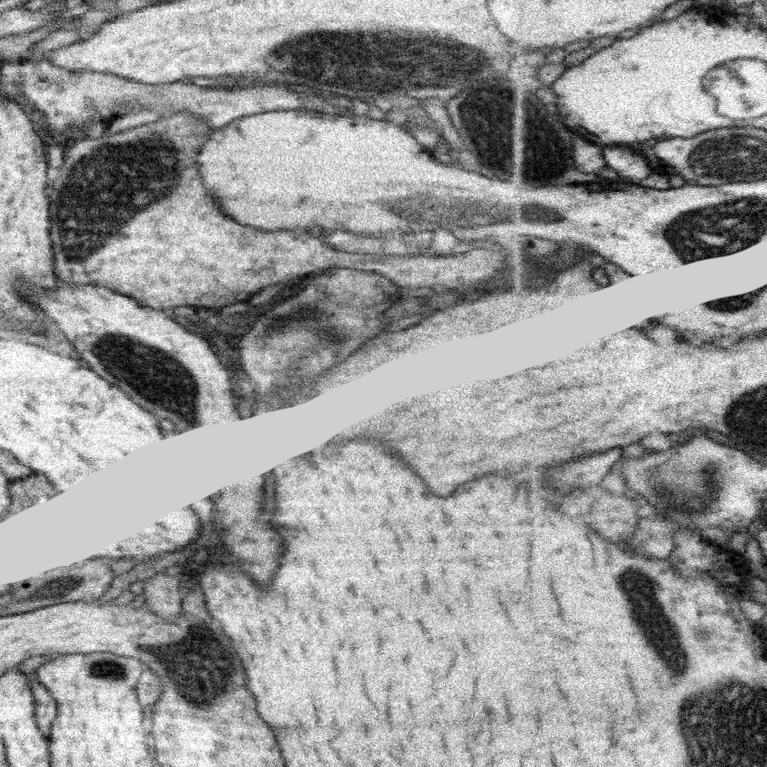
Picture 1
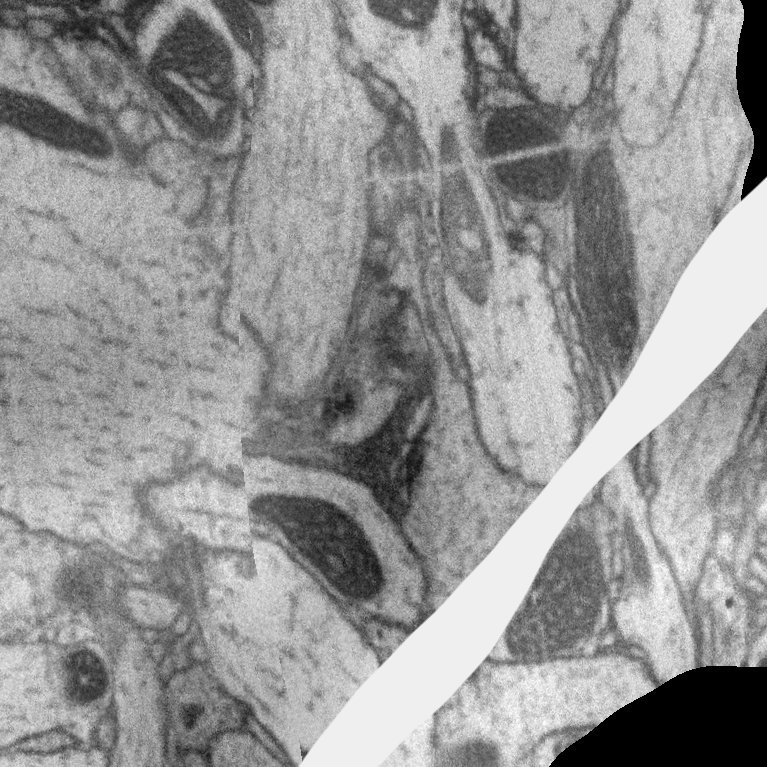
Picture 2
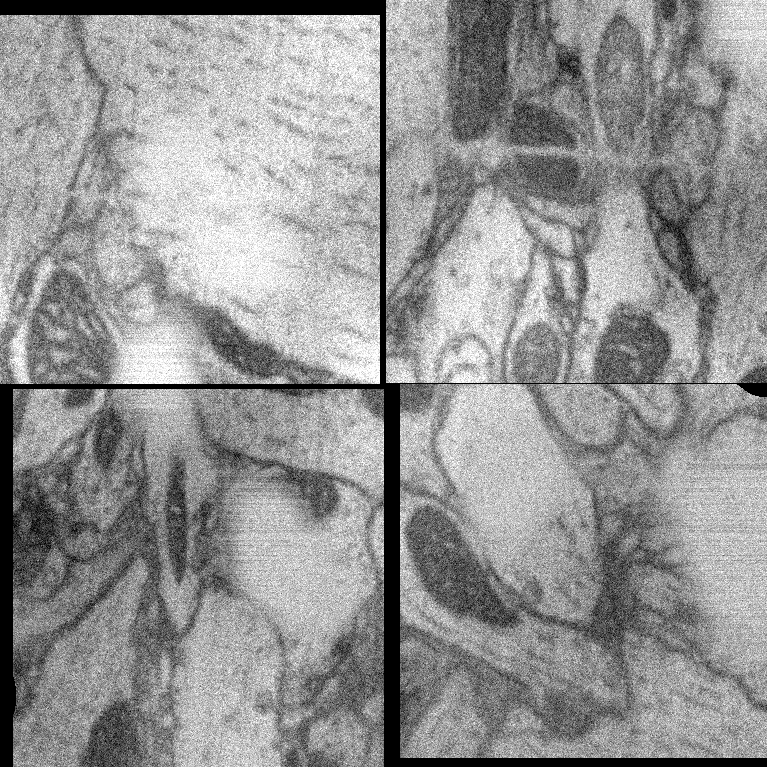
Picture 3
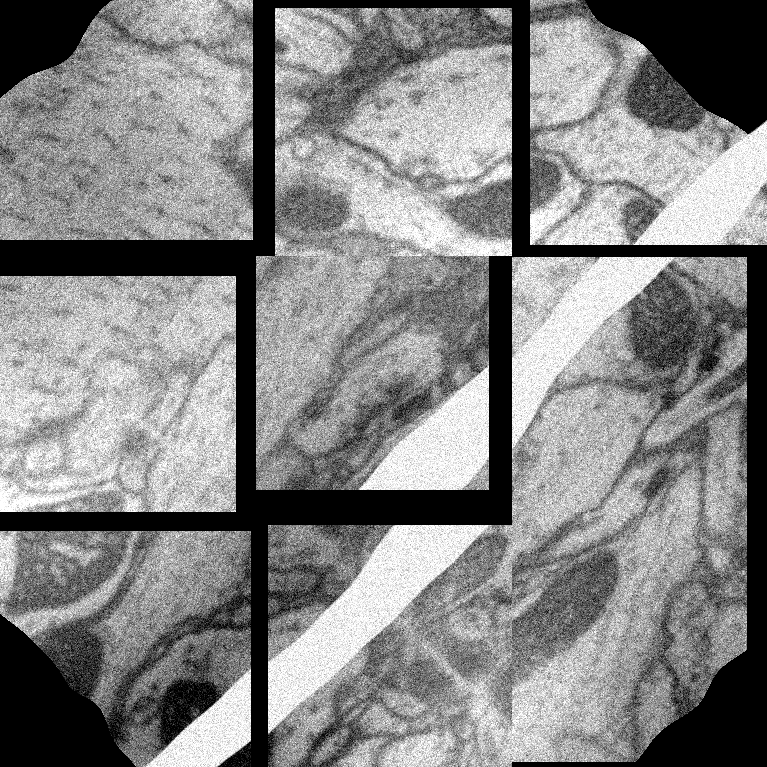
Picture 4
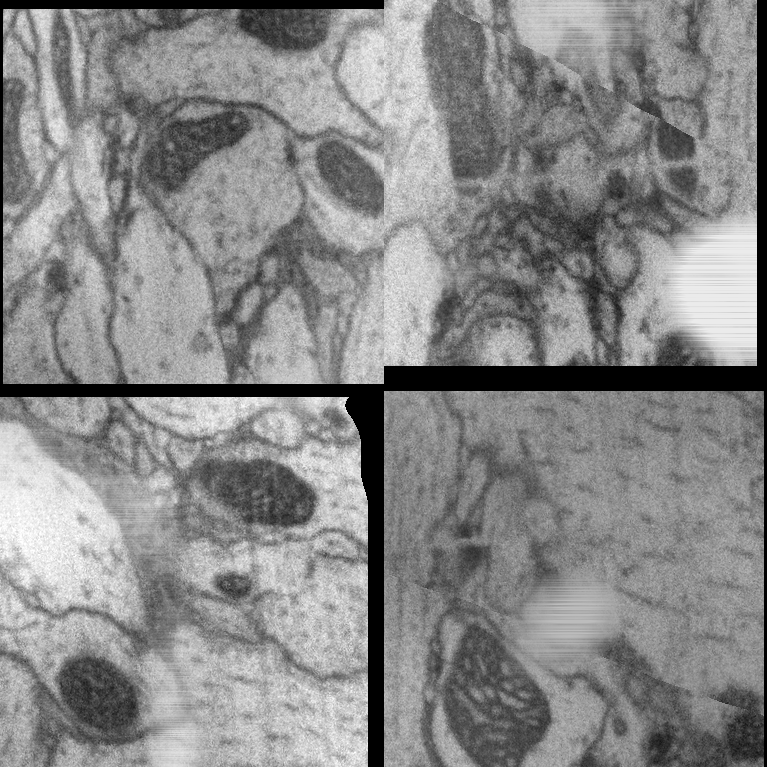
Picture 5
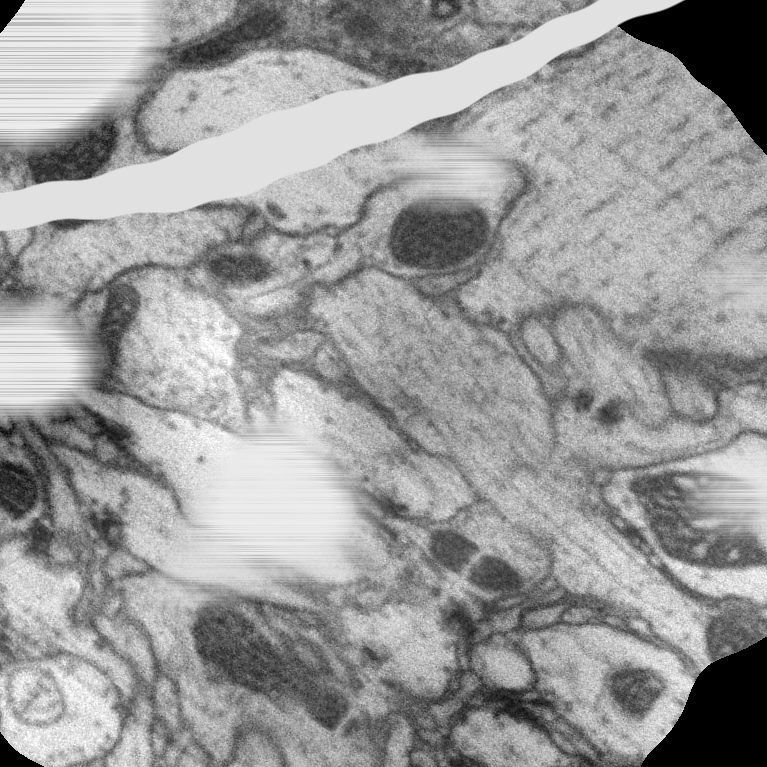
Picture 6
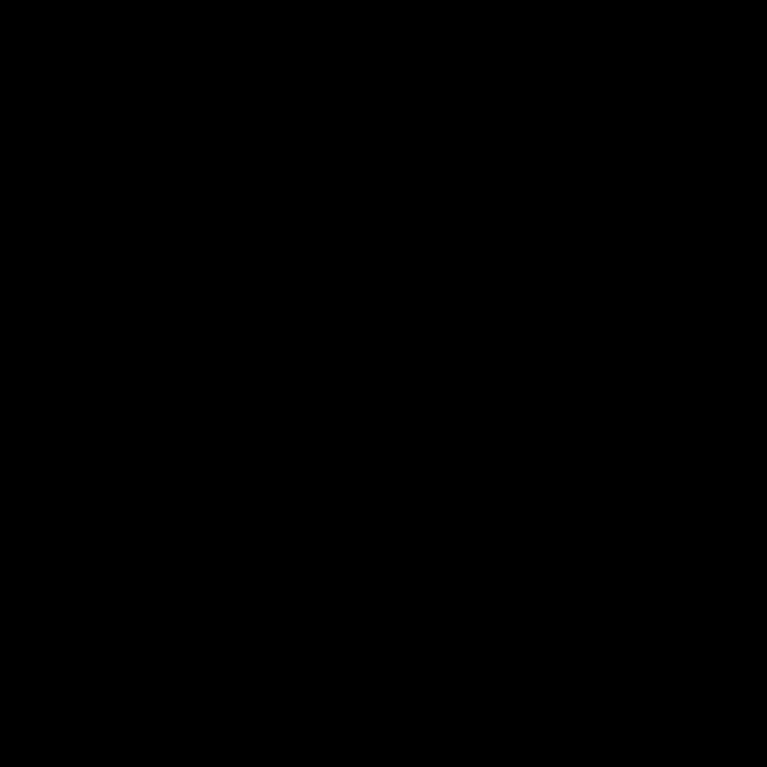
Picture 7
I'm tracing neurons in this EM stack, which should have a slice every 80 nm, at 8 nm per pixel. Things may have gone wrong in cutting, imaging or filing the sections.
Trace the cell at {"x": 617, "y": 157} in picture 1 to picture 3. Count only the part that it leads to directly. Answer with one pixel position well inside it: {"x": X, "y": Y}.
{"x": 568, "y": 272}

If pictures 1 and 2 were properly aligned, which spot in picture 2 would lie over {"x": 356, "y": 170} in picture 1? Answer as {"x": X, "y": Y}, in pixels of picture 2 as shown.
{"x": 511, "y": 314}

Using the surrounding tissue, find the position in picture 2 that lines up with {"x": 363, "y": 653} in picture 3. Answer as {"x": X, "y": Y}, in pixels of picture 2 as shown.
{"x": 397, "y": 459}

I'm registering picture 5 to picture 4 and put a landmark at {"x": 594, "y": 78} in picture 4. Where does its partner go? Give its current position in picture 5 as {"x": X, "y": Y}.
{"x": 349, "y": 42}

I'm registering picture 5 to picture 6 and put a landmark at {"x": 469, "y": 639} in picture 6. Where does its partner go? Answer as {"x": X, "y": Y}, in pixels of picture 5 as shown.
{"x": 618, "y": 215}

